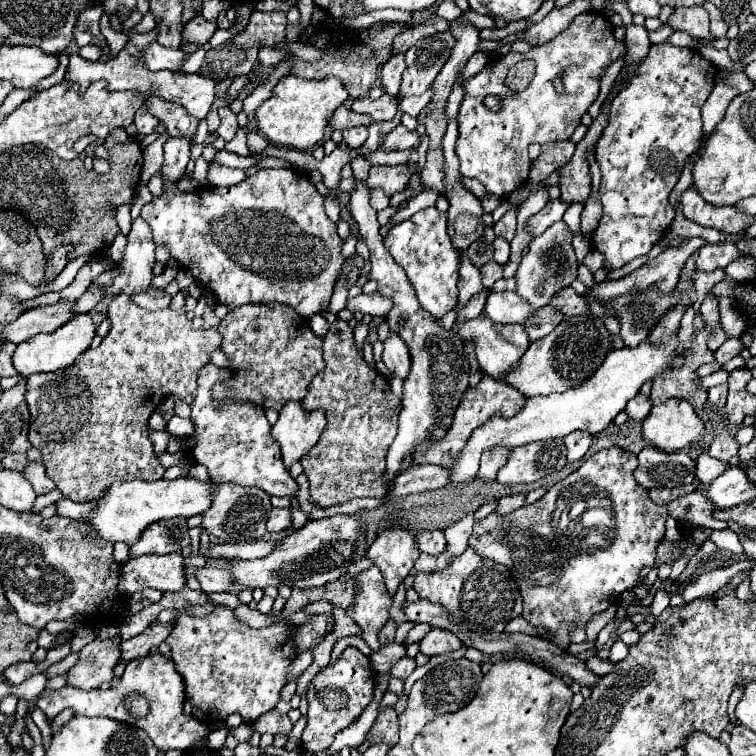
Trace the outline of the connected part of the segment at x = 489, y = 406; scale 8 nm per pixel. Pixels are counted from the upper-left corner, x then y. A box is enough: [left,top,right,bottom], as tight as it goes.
[414,376,526,466]

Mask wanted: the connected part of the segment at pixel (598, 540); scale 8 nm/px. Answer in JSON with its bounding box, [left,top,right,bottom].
[468,448,668,650]

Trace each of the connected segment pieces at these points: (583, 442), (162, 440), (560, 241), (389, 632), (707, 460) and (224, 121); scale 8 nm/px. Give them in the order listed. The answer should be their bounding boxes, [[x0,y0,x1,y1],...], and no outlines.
[[564,432,592,462],[148,428,170,454],[516,220,578,308],[378,619,398,646],[696,454,728,486],[218,106,238,142]]

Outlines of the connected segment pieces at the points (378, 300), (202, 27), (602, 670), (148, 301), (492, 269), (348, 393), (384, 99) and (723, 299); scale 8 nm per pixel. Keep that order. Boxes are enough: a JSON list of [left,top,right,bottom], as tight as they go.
[[346,292,390,316],[182,16,216,46],[586,656,612,676],[132,288,172,310],[480,260,502,290],[300,320,400,508],[352,94,398,122],[718,296,748,338]]

